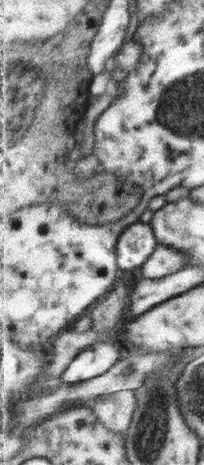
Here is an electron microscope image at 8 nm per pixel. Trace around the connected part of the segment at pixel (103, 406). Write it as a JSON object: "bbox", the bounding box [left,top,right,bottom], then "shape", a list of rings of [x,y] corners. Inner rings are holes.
{"bbox":[92,390,137,433],"shape":[[[120,390],[92,400],[92,407],[106,426],[116,432],[127,433],[137,409],[136,390]]]}

